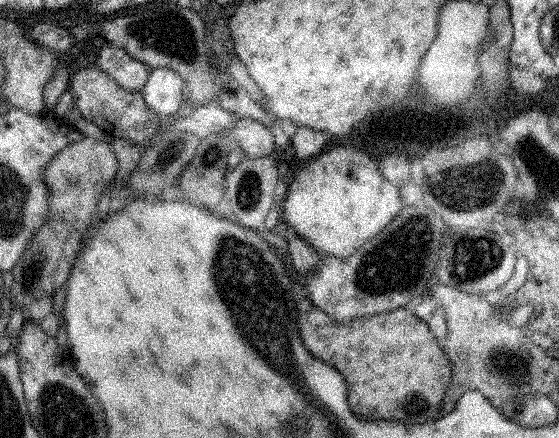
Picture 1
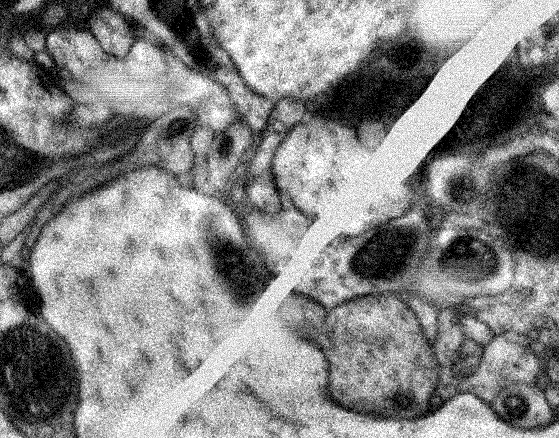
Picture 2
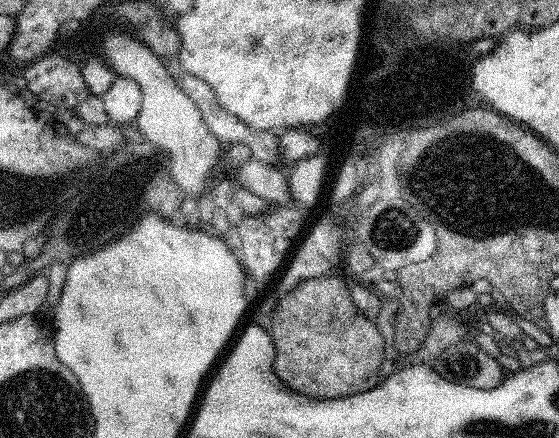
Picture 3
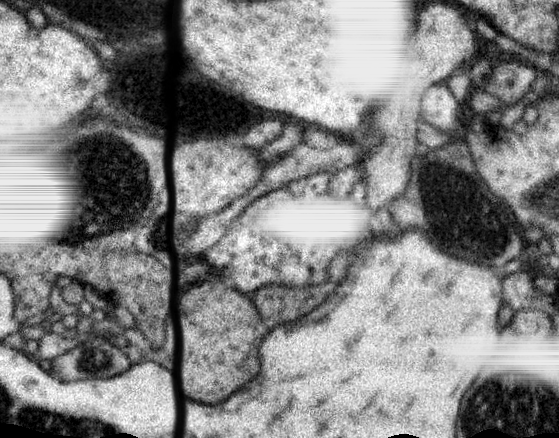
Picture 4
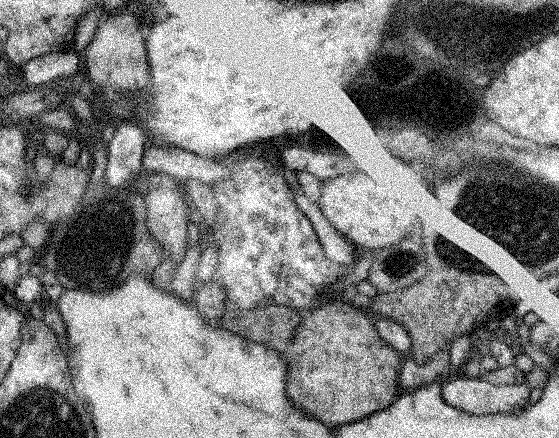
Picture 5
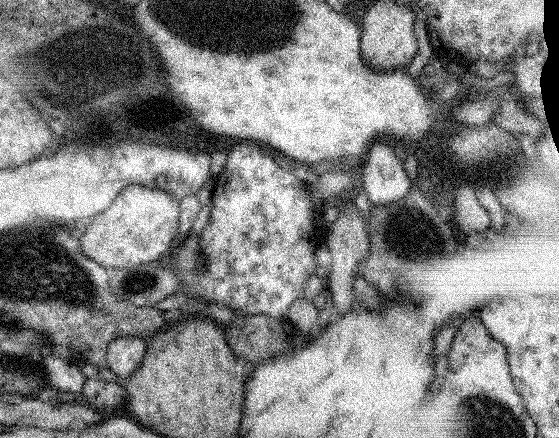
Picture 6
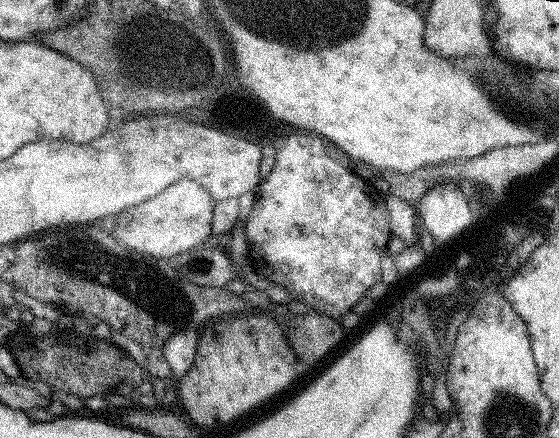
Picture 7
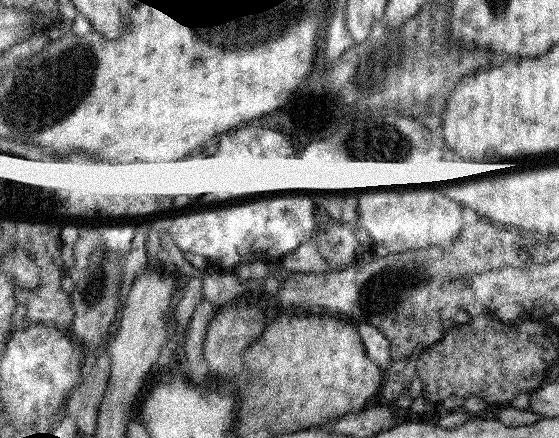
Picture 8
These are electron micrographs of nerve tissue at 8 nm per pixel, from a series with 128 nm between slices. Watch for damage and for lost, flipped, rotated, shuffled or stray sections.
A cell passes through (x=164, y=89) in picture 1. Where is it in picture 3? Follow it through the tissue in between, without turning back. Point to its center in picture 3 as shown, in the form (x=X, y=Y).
(x=125, y=99)

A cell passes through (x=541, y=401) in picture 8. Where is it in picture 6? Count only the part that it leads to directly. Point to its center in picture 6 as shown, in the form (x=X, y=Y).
(x=32, y=413)

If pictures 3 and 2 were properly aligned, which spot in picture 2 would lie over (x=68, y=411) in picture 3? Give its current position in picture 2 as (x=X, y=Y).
(x=61, y=378)

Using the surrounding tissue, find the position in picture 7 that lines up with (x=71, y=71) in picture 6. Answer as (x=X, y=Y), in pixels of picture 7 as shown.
(x=121, y=53)

